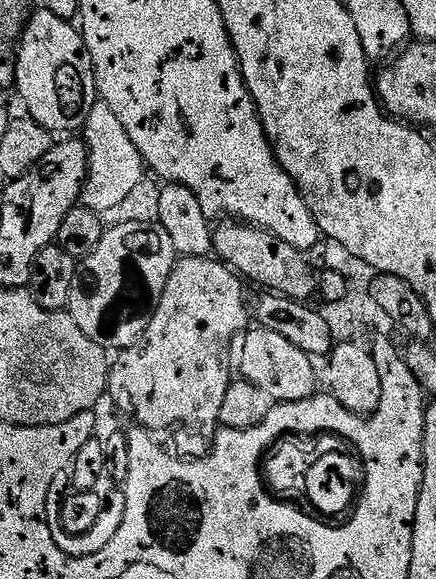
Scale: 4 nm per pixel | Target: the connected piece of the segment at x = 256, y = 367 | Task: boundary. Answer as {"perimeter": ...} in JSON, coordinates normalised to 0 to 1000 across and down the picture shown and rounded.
{"perimeter":[[[603,568],[583,570],[553,587],[557,589],[555,615],[546,620],[548,630],[555,632],[553,653],[592,668],[594,675],[615,679],[615,686],[631,698],[677,696],[720,687],[732,674],[729,651],[734,658],[732,644],[727,648],[720,642],[722,622],[679,596],[670,596],[656,584],[642,582],[638,575]]]}

